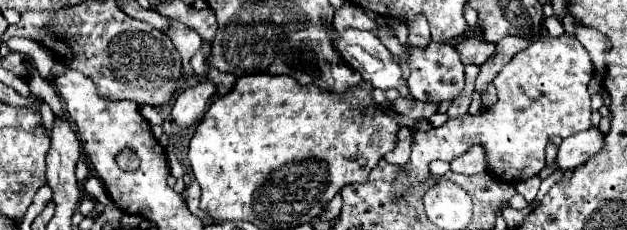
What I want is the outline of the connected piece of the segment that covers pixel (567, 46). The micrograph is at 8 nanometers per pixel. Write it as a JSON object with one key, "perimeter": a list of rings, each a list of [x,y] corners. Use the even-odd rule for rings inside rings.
{"perimeter":[[[569,35],[535,41],[519,51],[497,75],[495,89],[499,101],[479,115],[461,115],[437,129],[413,135],[411,157],[395,179],[393,197],[401,199],[411,187],[425,183],[431,177],[429,163],[435,159],[455,159],[473,145],[483,145],[487,151],[487,171],[505,181],[519,183],[535,177],[545,167],[545,145],[553,135],[565,135],[567,129],[591,127],[591,95],[587,83],[593,77],[593,63],[585,47]]]}

